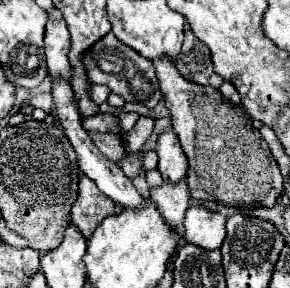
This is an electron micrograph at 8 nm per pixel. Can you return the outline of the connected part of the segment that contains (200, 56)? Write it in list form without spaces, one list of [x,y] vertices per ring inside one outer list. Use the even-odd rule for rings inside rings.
[[[184,32],[184,44],[180,54],[174,58],[176,68],[180,74],[200,86],[212,86],[218,88],[224,80],[214,72],[212,60],[210,60],[210,50],[204,42],[200,42],[194,32]]]

